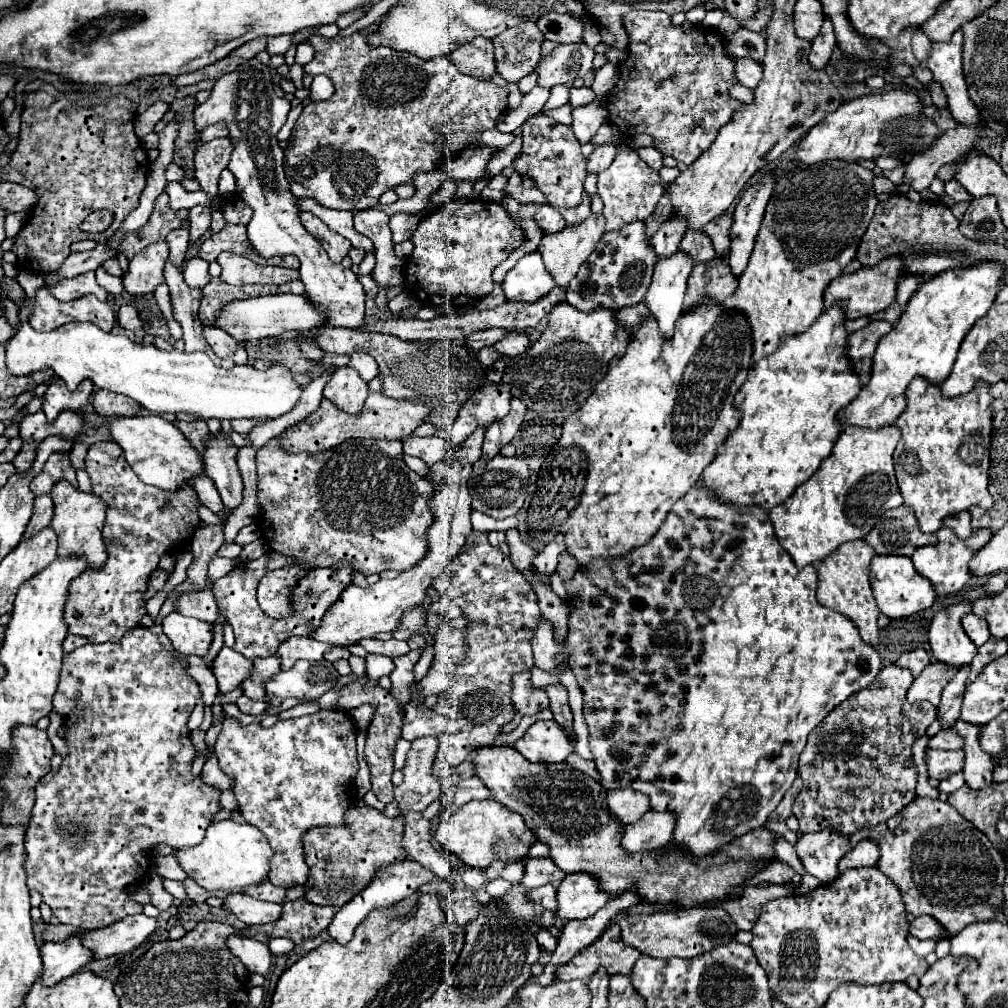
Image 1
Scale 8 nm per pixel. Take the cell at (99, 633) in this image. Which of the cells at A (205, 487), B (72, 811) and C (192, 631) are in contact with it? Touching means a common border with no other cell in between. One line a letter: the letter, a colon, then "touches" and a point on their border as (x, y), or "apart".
A: touches (195, 492)
B: touches (113, 641)
C: apart

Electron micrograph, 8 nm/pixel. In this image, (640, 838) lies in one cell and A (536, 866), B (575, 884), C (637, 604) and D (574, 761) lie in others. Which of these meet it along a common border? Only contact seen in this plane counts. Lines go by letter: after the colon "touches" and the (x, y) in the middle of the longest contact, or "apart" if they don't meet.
A: apart
B: apart
C: touches (674, 819)
D: apart

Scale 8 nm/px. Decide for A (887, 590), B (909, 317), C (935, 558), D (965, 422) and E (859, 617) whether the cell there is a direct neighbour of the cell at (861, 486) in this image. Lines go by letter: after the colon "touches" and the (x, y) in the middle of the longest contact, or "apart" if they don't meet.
A: apart
B: touches (868, 429)
C: apart
D: touches (897, 484)
E: touches (839, 547)

